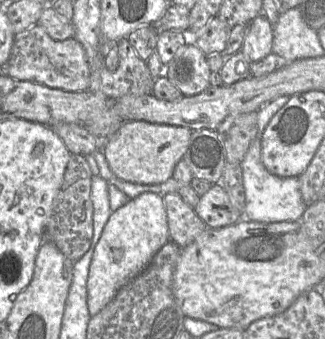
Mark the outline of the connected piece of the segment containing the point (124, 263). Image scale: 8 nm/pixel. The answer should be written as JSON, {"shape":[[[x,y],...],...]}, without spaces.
{"shape":[[[144,192],[113,211],[96,244],[87,279],[90,316],[99,313],[118,290],[142,272],[170,240],[167,213],[161,194]]]}

